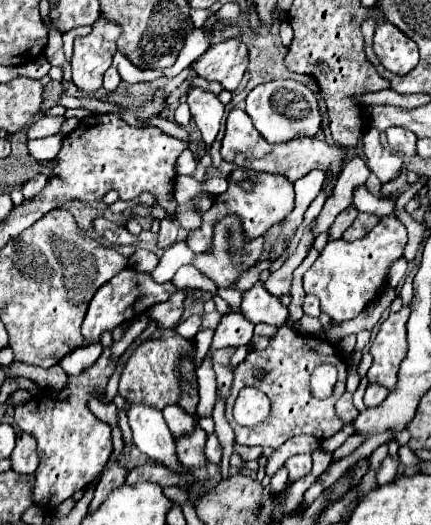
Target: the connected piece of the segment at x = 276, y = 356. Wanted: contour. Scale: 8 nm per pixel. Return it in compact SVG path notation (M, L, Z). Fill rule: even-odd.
M279 327L277 335L269 341L269 345L265 349L251 349L249 355L245 357L245 361L237 367L237 371L233 375L233 389L227 397L227 421L231 423L231 427L235 431L235 443L245 445L245 447L259 445L259 447L279 449L287 439L291 439L295 435L313 435L321 441L327 437L333 437L345 425L335 415L335 407L333 407L335 401L345 393L345 379L347 379L347 363L341 357L341 353L333 345L329 345L327 339L319 339L313 335L299 335L289 327ZM319 363L329 363L339 369L339 381L335 385L335 391L325 401L313 399L311 391L309 391L309 377ZM255 365L263 367L267 371L265 379L261 379L261 381L253 379L251 369ZM247 385L261 389L271 401L271 411L269 411L267 419L263 423L259 423L257 427L237 425L233 419L233 413L231 413L237 393L241 391L241 387L247 387Z

